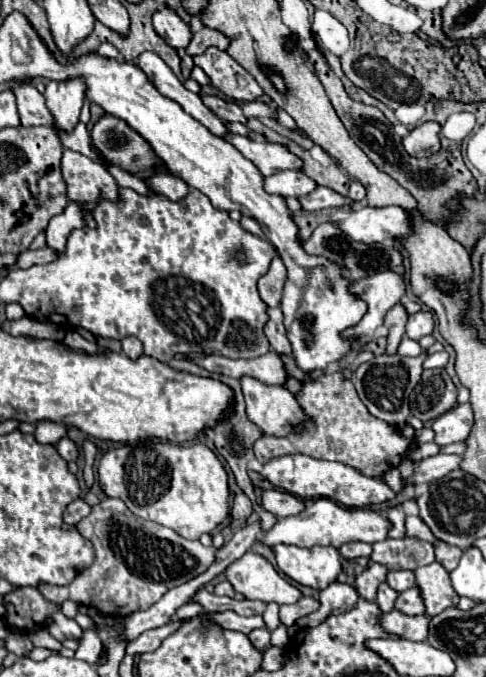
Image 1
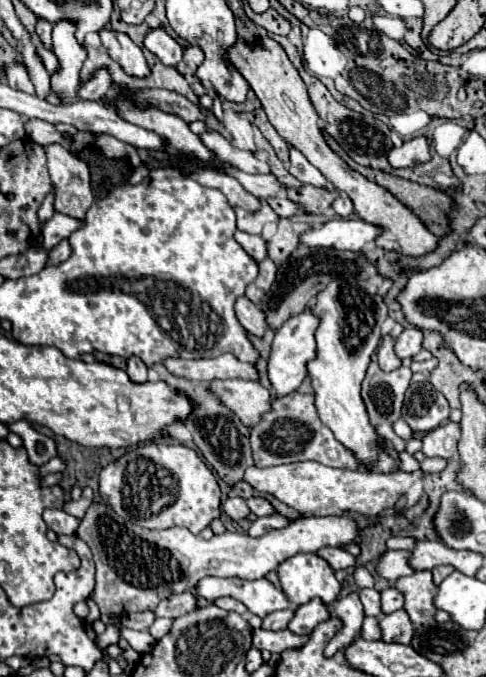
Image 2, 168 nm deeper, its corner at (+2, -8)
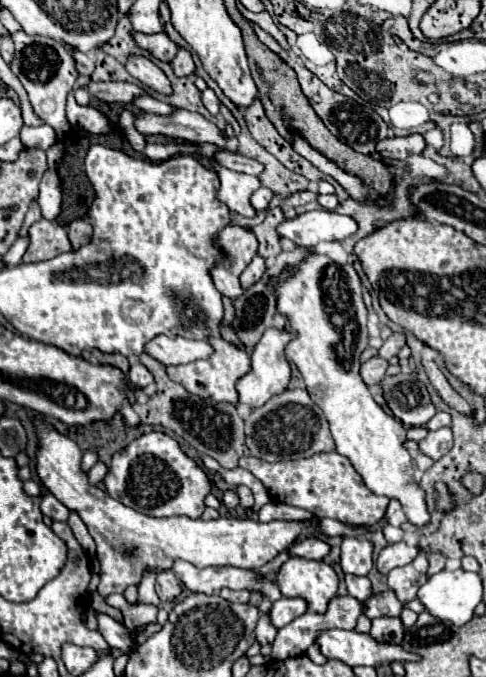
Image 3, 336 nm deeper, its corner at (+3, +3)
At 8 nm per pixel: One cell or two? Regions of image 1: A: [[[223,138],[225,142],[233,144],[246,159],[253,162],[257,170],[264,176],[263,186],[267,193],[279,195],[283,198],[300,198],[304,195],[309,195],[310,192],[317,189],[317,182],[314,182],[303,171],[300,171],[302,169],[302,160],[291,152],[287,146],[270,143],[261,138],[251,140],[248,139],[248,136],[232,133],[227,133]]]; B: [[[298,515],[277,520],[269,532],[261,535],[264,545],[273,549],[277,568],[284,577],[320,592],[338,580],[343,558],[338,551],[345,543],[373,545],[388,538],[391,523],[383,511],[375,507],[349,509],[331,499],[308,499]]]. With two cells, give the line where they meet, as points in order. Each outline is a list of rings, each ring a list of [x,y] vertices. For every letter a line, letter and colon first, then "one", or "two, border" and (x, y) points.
A: two, border (299, 170), (278, 170), (273, 174), (264, 176)
B: two, border (272, 548), (277, 543), (283, 542), (301, 547), (331, 545), (337, 550)

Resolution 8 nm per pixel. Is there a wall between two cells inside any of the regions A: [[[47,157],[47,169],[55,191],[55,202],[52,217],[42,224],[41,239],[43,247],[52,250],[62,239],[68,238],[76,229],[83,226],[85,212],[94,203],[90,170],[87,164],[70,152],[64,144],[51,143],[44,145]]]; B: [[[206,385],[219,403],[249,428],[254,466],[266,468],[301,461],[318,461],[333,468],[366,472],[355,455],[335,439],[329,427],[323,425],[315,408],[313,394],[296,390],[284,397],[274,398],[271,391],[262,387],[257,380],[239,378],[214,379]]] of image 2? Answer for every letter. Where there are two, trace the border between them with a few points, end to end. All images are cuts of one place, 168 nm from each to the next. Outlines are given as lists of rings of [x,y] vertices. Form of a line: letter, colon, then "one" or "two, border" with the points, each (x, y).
A: two, border (56, 210), (69, 215), (82, 220)
B: two, border (273, 397), (270, 400), (270, 408), (249, 428)

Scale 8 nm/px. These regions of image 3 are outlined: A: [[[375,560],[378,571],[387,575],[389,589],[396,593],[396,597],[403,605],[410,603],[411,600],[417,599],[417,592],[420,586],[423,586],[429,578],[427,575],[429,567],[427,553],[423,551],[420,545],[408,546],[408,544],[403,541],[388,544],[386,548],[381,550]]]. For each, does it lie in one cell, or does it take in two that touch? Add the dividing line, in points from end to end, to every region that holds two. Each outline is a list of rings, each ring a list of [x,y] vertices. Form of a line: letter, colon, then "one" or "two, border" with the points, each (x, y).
A: two, border (423, 551), (408, 563), (394, 567), (387, 575)

